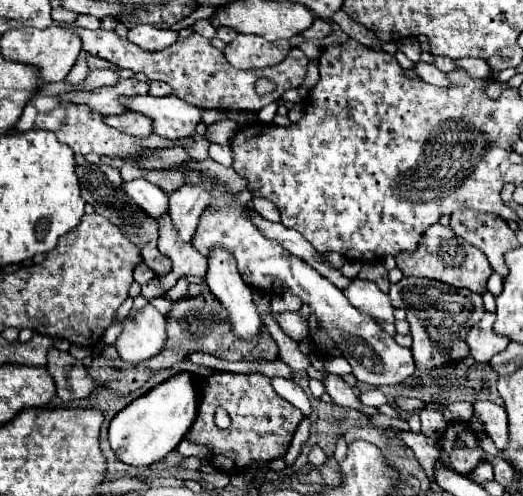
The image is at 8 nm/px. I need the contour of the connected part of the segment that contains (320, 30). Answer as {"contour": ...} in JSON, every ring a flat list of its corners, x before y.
{"contour":[[315,19,313,25,311,25,305,33,301,33,301,35,303,35,305,39,323,39,323,37,327,37,329,33,331,33,329,23,323,21,323,19]]}

